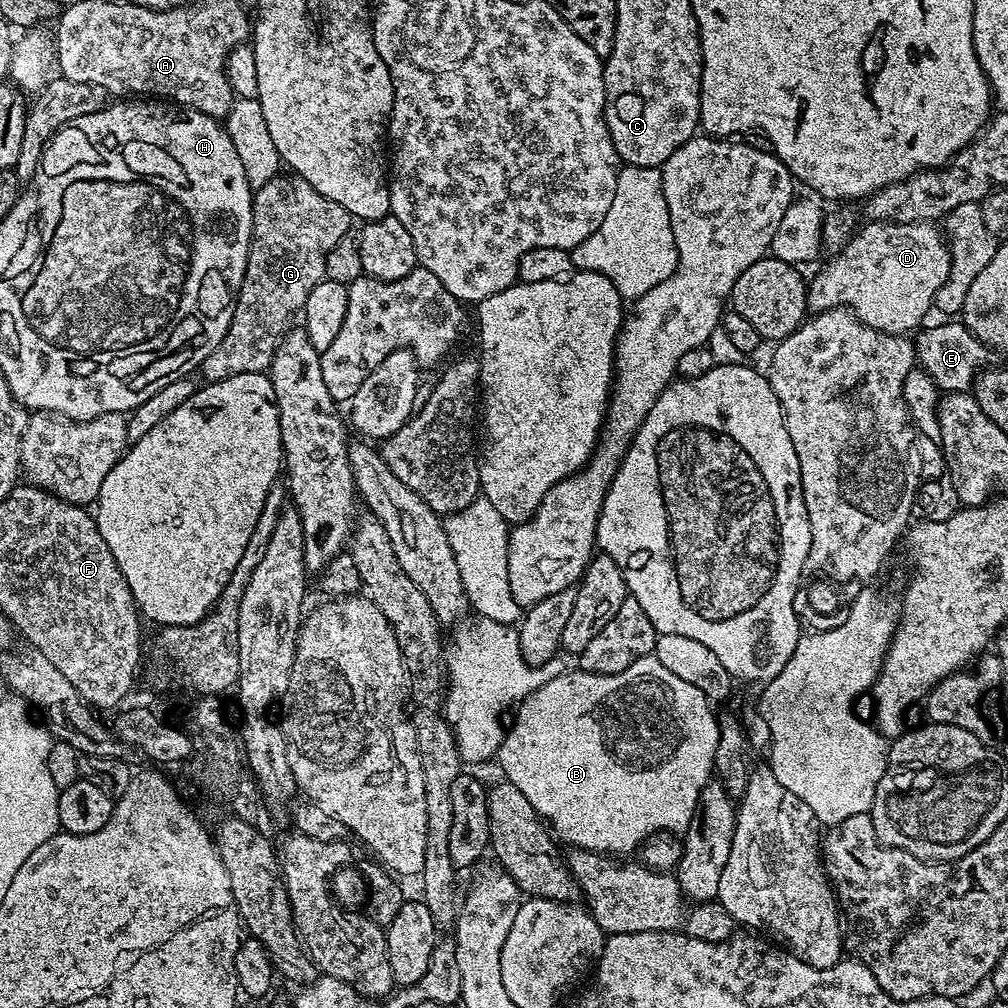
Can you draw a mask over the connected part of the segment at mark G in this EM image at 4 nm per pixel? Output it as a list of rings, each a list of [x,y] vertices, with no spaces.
[[[279,174],[266,182],[261,189],[254,192],[252,198],[252,241],[248,247],[248,261],[246,262],[246,270],[244,271],[244,281],[240,287],[240,292],[236,295],[236,305],[234,306],[234,314],[230,326],[226,330],[226,334],[222,338],[222,342],[218,342],[210,355],[207,356],[198,369],[199,375],[204,375],[203,378],[208,382],[217,380],[225,380],[226,378],[234,378],[234,374],[246,374],[247,372],[263,372],[267,373],[268,367],[272,364],[274,354],[280,345],[280,339],[284,337],[285,332],[289,331],[290,325],[293,323],[292,315],[299,313],[304,307],[306,298],[310,298],[310,290],[314,290],[314,286],[318,286],[318,282],[322,282],[326,277],[326,254],[330,254],[330,250],[334,250],[334,246],[338,246],[338,242],[343,236],[349,235],[351,224],[354,224],[354,217],[342,210],[342,206],[338,206],[338,202],[330,202],[330,198],[326,198],[322,194],[318,194],[318,190],[314,190],[314,186],[310,186],[310,182],[306,182],[302,177],[295,174]]]

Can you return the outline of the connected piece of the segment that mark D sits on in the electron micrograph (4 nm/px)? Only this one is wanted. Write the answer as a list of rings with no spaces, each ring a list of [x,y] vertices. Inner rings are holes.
[[[871,222],[863,225],[865,228],[855,233],[845,248],[840,249],[831,257],[832,261],[817,274],[808,284],[808,307],[813,313],[825,312],[828,308],[847,308],[856,313],[857,318],[866,326],[870,326],[879,332],[885,332],[887,336],[902,336],[917,331],[929,319],[928,311],[933,311],[936,303],[938,290],[942,290],[942,282],[950,274],[950,250],[945,233],[935,223],[925,222],[922,224],[874,224]]]

